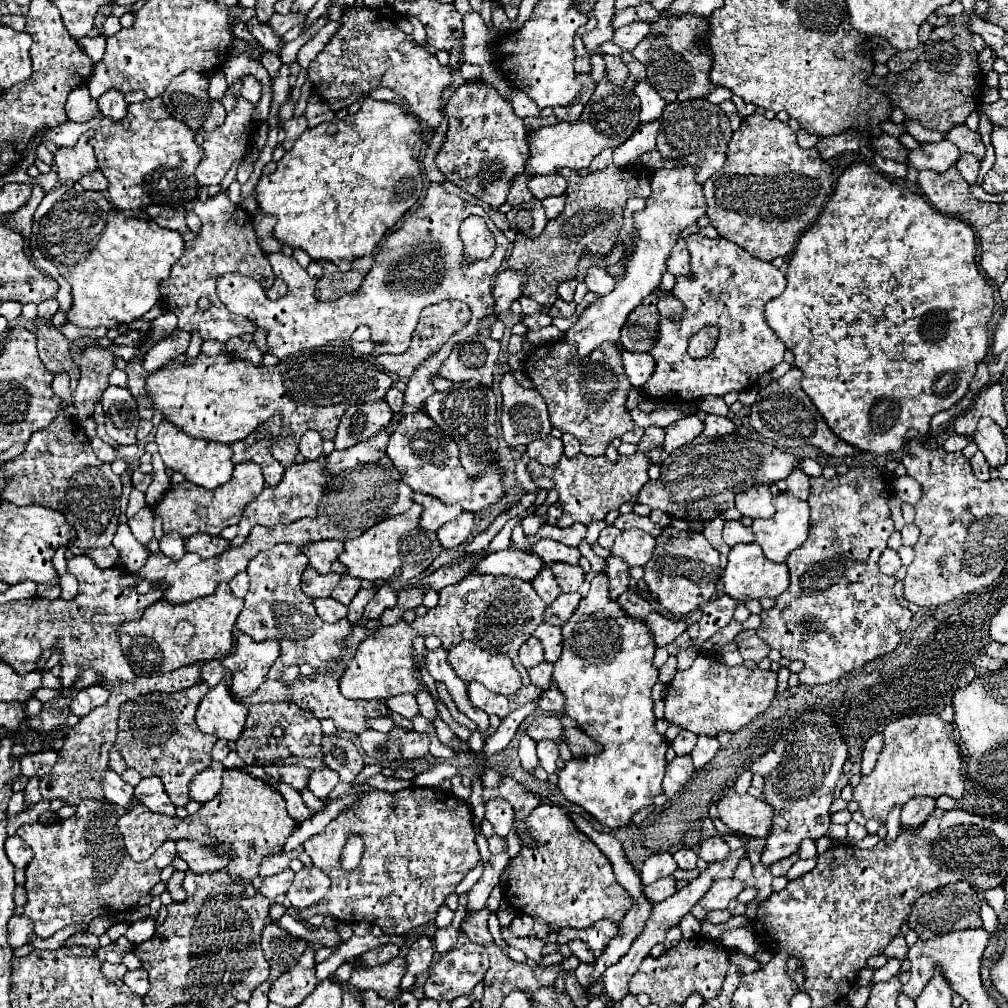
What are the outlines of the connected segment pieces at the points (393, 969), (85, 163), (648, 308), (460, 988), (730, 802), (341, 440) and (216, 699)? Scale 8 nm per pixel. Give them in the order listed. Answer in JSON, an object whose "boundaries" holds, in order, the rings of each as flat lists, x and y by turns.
{"boundaries":[[[397,956,391,962,377,964,377,966,367,966,359,958,351,960,355,970,351,972,349,984,363,988,363,990,375,990,379,996,385,996,387,1000,393,1000,399,992,399,982,405,974,405,960]],[[81,136,73,148,59,148,55,152,55,166,59,184,79,182,81,176,97,170,97,158,93,148,87,144,89,136]],[[651,294,629,316,621,330,621,344,631,352,649,352,657,338,657,298]],[[469,942,453,948,445,952,441,960,431,968,423,984,425,998,441,1002,469,994,473,986,483,980,487,968,489,956,481,944]],[[729,794,717,804,719,820,741,836,765,838,771,830,773,808,759,798,749,794]],[[375,400,373,404,353,404,347,408,347,414,341,416,341,424,335,436,335,448,345,450,369,436,377,434,383,426,389,424,393,412,385,400]],[[219,682,211,688,197,708,197,726,205,734,215,734,223,740,237,740,245,728,247,704,237,702,227,684]]]}

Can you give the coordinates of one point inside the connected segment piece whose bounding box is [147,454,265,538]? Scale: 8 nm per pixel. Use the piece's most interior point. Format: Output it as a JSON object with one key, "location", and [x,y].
{"location":[188,509]}

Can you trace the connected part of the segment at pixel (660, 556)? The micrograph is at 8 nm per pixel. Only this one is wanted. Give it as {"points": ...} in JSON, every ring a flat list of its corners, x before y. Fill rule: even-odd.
{"points":[[663,528,655,538,657,548,653,560,645,564,645,582,657,596,661,606,673,616,685,616,705,606,717,592,715,584,721,576,719,552,699,532,681,532,675,528]]}

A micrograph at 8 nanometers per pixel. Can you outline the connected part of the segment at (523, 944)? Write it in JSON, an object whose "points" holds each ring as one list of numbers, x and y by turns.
{"points":[[508,927,501,931,501,938,507,942,509,946,519,948,521,952,525,952,527,956,535,956,535,962,537,962,537,964,545,958,545,956,541,954,541,952,543,952,543,946,545,946,547,942,551,942,551,944,557,942,555,932,549,932,549,934,547,934,547,940,541,940,541,938,535,938,535,936,525,936,525,938,521,938,521,936,511,934]]}

